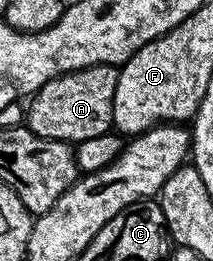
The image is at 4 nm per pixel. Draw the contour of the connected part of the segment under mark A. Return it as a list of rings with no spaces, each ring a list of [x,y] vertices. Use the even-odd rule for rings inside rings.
[[[93,66],[48,80],[48,84],[29,99],[25,125],[37,138],[51,138],[54,142],[77,144],[100,137],[112,126],[112,100],[117,79],[115,67]]]

